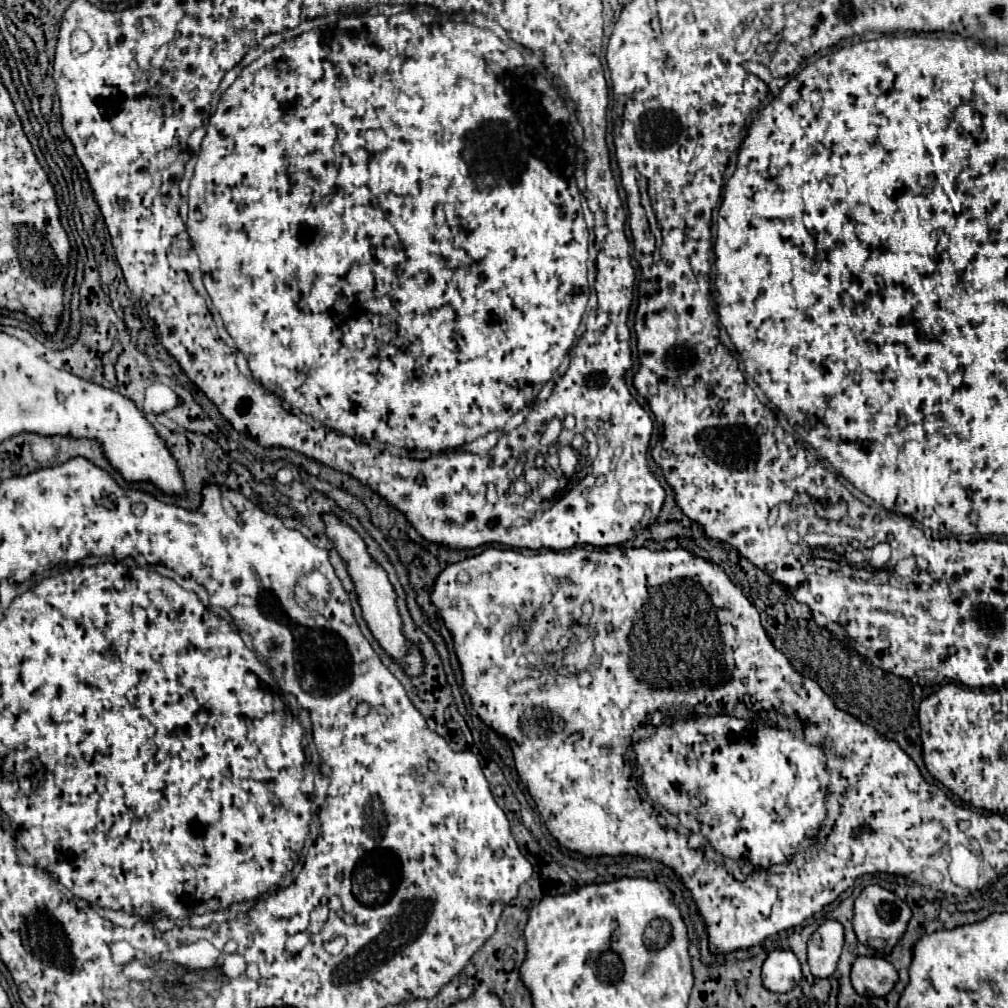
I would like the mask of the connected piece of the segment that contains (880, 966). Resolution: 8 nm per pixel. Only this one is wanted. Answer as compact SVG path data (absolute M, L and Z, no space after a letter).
M858 957L852 965L852 985L860 995L884 997L896 981L896 969L882 957Z

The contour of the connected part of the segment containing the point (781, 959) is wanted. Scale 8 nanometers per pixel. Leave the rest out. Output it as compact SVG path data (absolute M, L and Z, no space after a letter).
M772 951L762 965L762 985L772 993L788 993L802 979L800 963L792 951Z

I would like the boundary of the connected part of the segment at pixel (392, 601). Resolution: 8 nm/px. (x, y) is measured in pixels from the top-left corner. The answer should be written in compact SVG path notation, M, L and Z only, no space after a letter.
M324 517L324 523L326 523L328 537L334 541L338 553L348 563L350 577L356 583L356 593L360 597L360 607L362 607L364 619L366 619L372 635L378 639L378 643L386 649L386 653L392 659L396 659L398 663L404 665L404 669L406 669L408 675L412 675L412 677L420 675L422 669L424 669L424 661L422 661L420 649L416 645L410 645L404 639L402 631L400 631L402 621L400 621L400 615L398 615L398 609L396 609L396 593L394 593L394 587L390 585L390 581L386 577L386 571L368 555L366 545L364 545L362 537L356 531L352 531L348 525L344 525L342 521L338 521L336 517Z

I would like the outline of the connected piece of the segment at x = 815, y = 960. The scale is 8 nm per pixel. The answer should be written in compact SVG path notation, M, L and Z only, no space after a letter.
M838 921L822 923L808 941L808 965L814 977L826 979L836 971L844 945L844 929Z

